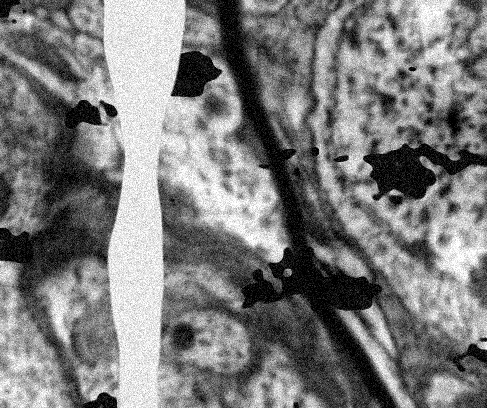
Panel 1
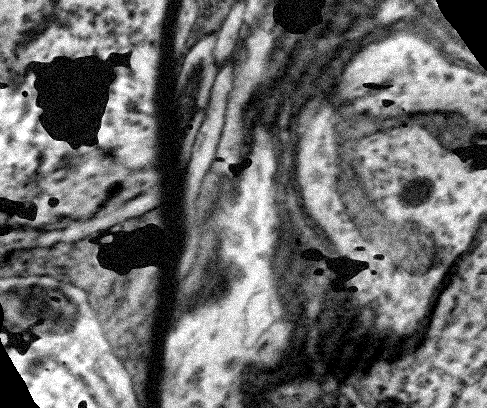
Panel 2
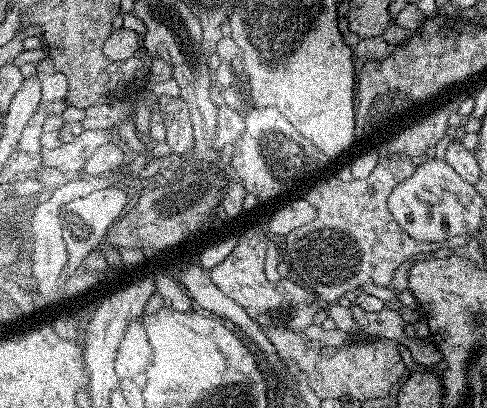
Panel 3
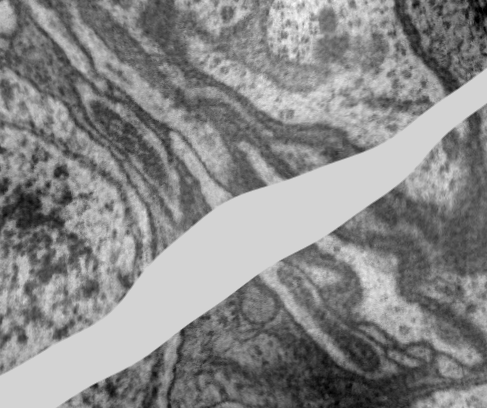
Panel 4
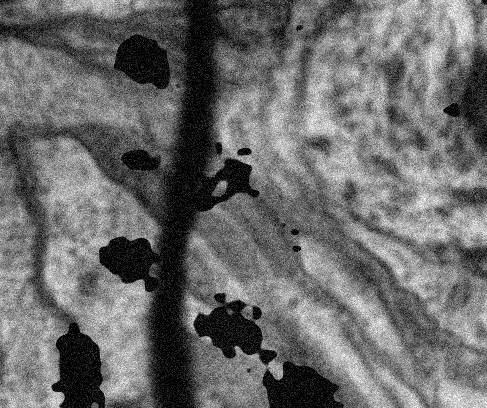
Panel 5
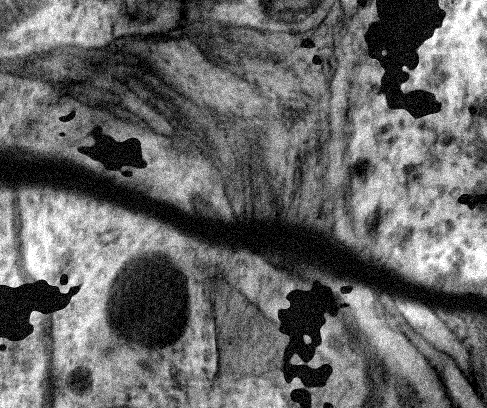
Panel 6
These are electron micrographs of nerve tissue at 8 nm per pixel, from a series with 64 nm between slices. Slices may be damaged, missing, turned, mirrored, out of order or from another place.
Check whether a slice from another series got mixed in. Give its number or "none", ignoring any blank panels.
3

